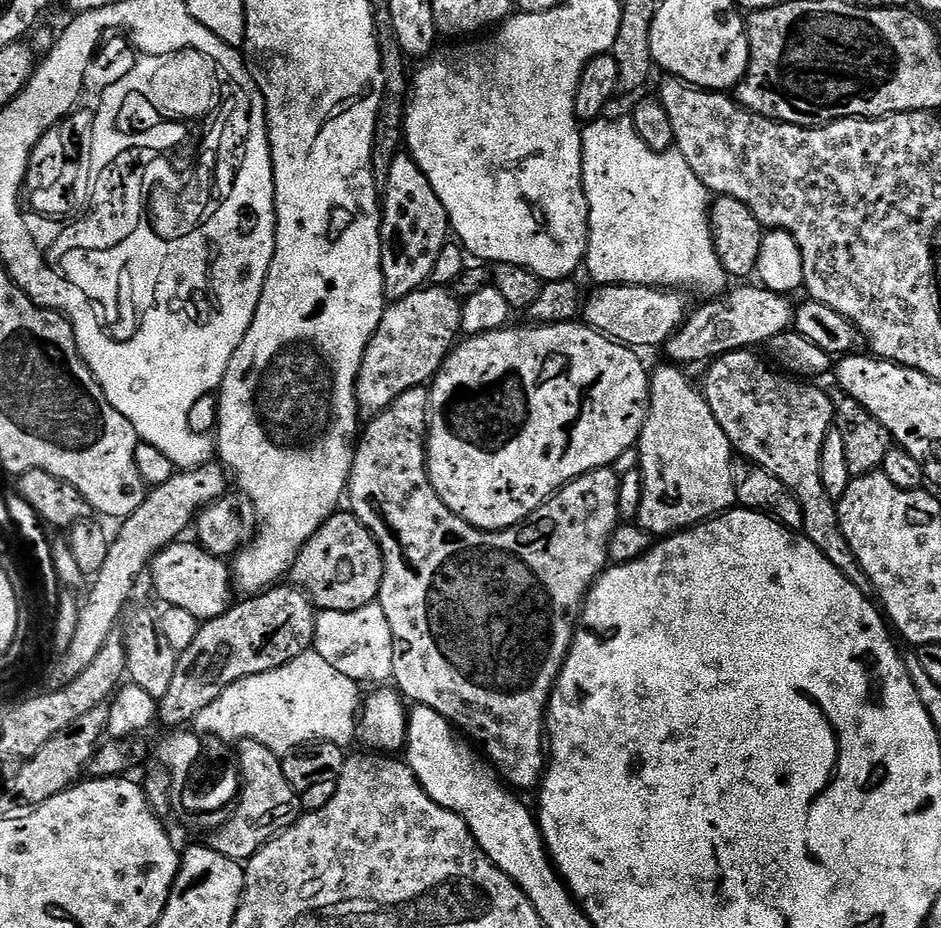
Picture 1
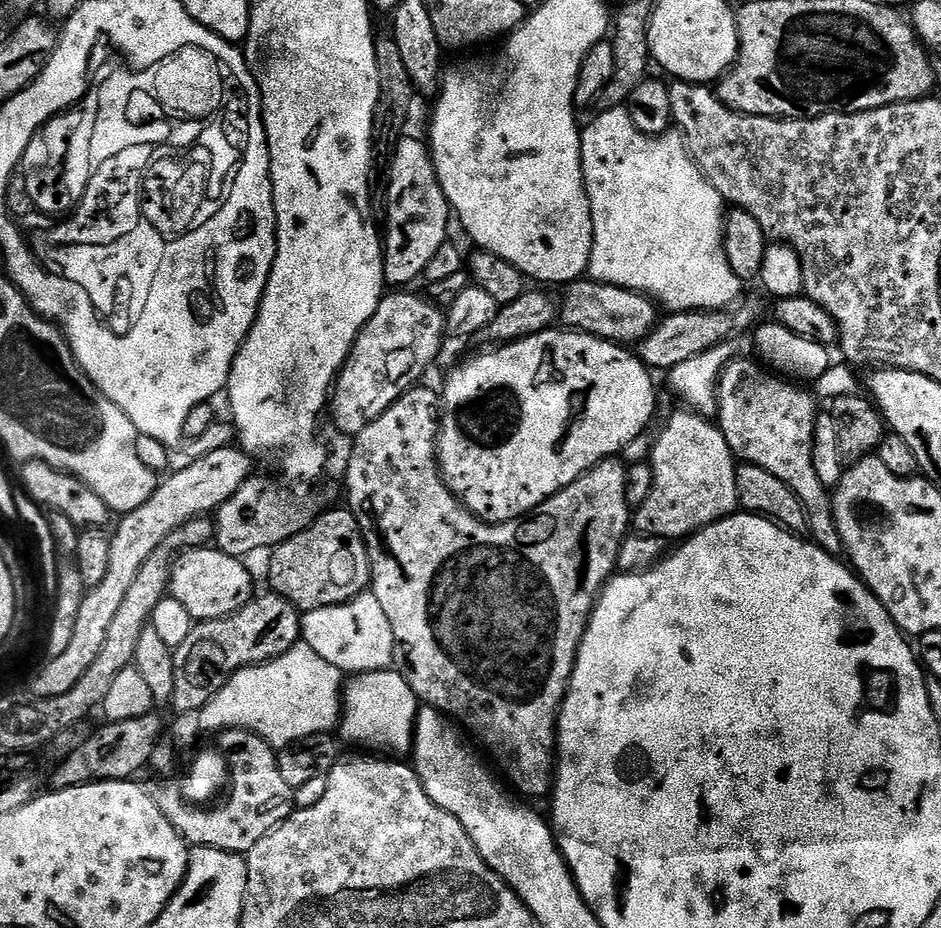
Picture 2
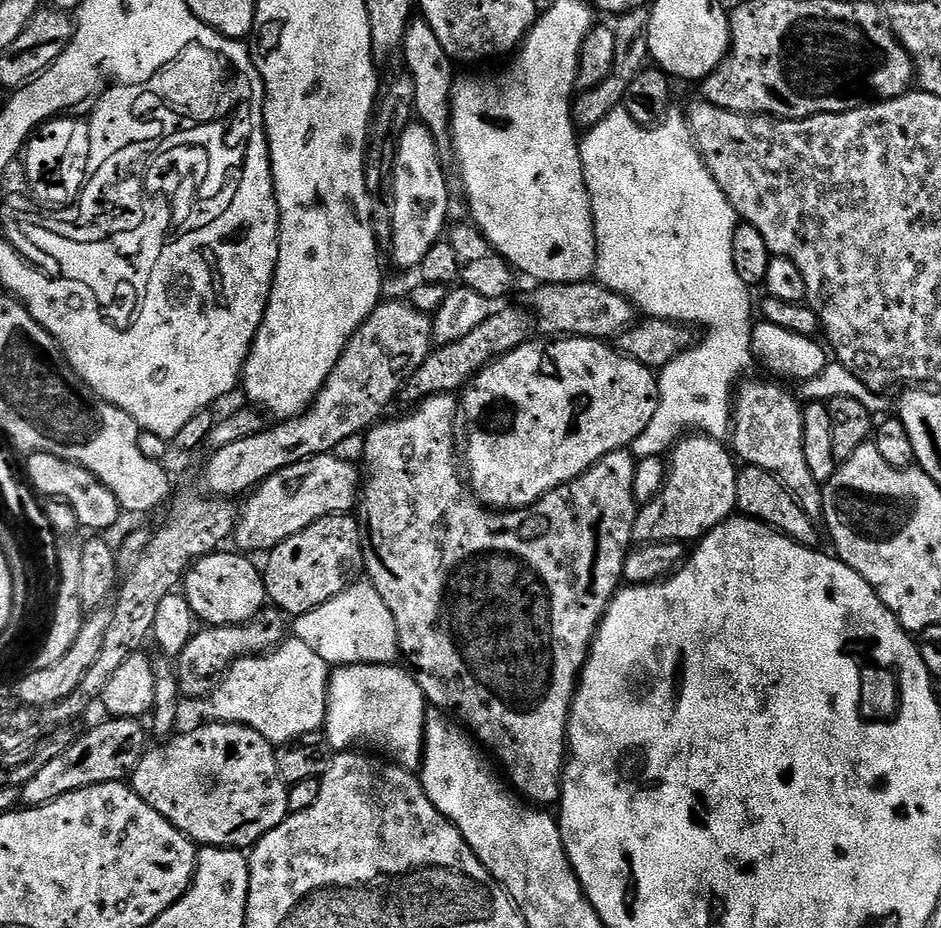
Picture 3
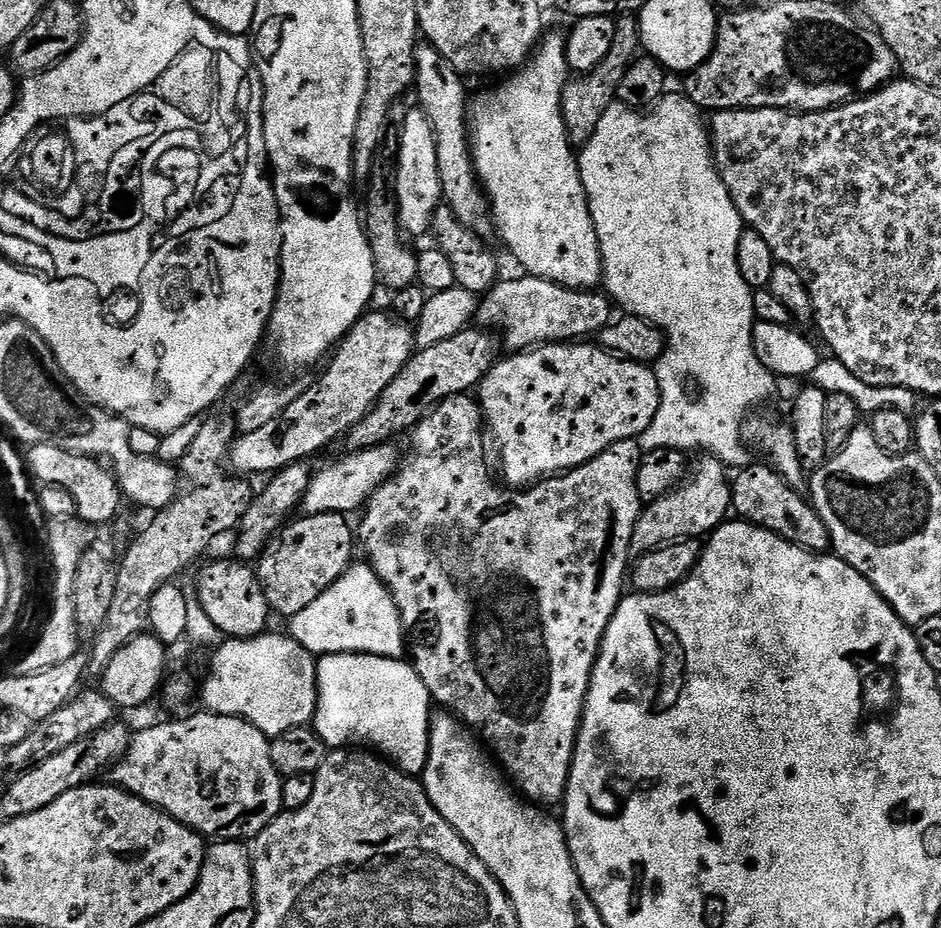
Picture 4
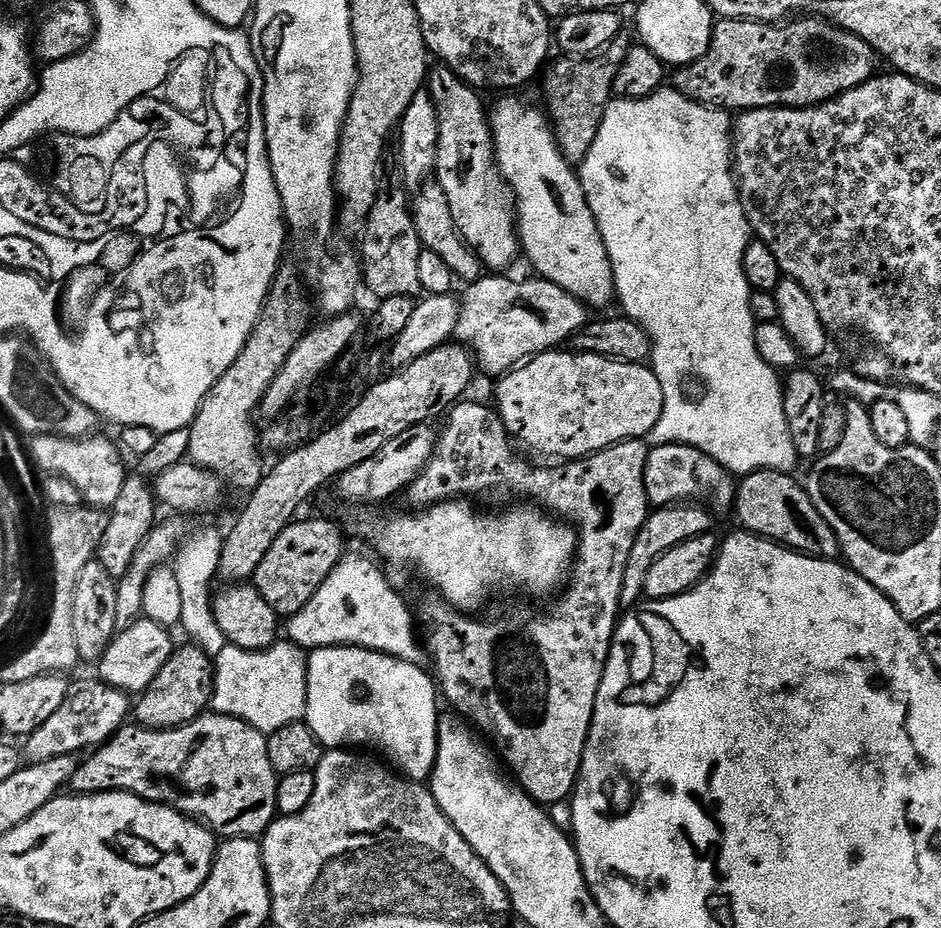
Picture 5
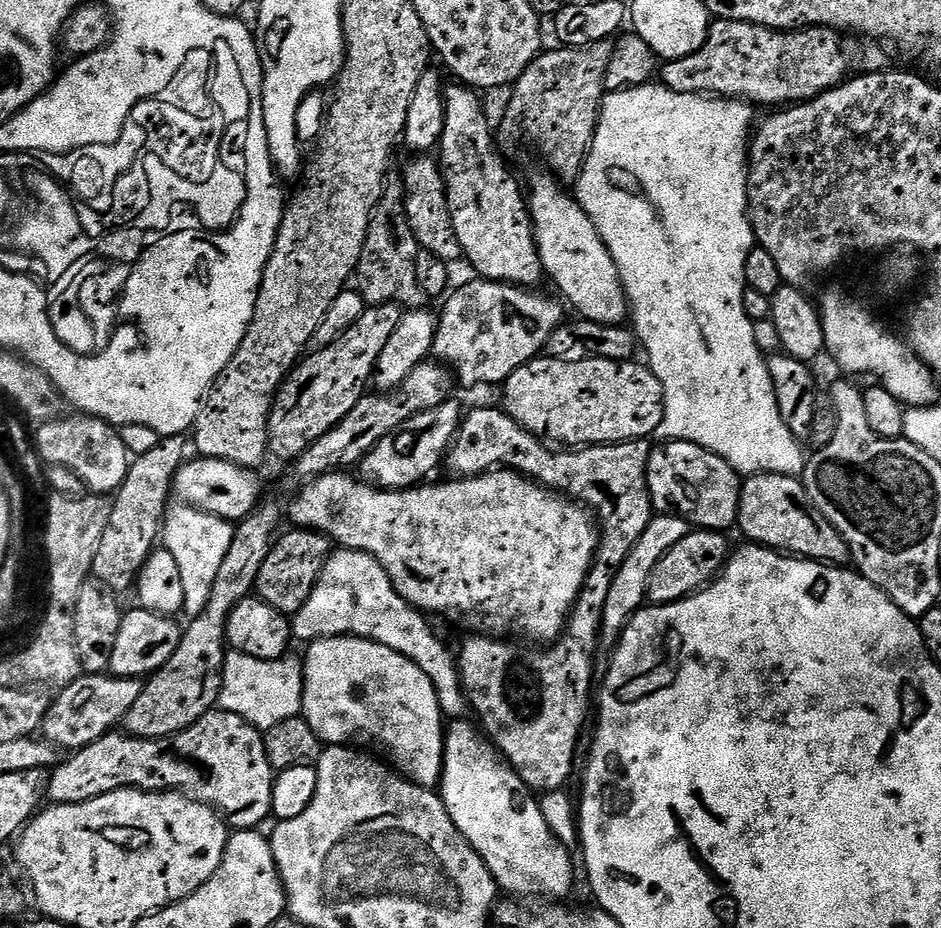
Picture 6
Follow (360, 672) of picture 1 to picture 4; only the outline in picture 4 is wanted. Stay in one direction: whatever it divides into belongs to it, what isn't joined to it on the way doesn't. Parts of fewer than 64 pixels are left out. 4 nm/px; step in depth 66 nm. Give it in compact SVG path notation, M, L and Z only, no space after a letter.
M367 562L353 563L352 567L342 574L342 578L334 582L334 586L330 586L318 598L314 598L314 602L310 602L306 610L291 617L290 624L292 624L290 635L317 658L339 652L361 652L398 660L406 652L406 629L400 617L400 607L396 605L390 590Z

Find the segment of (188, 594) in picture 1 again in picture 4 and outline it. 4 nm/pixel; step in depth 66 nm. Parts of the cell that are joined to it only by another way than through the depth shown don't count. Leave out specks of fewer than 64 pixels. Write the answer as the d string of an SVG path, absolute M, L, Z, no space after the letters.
M216 560L206 565L195 595L202 610L206 610L206 618L210 618L210 622L214 622L214 626L218 626L225 637L248 640L252 636L261 635L269 627L270 609L257 569L247 563L232 560Z

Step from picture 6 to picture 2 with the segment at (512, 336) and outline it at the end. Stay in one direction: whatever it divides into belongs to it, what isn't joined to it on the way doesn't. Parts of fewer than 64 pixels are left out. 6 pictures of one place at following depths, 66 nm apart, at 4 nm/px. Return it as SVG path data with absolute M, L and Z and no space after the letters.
M581 278L567 285L566 292L568 297L562 300L562 324L564 320L565 329L585 332L621 346L632 346L646 338L658 319L657 305L644 293L631 292L629 288L597 284L591 278Z

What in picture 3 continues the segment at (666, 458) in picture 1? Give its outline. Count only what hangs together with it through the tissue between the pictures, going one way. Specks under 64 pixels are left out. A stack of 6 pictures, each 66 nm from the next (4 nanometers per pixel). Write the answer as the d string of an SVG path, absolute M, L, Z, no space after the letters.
M703 434L685 435L676 441L676 446L670 453L670 459L666 464L664 484L660 487L659 494L637 511L632 531L633 541L637 545L654 544L661 540L699 542L710 530L717 528L722 521L729 519L737 511L736 473L738 464L733 453L721 441Z

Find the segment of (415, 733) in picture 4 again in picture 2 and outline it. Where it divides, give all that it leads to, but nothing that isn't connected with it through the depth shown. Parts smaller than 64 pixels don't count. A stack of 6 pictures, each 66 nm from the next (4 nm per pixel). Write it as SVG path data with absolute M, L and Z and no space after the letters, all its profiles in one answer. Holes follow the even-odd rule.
M395 670L361 672L347 681L342 692L342 715L338 725L341 741L353 740L368 748L377 748L377 753L391 754L396 758L413 751L414 729L418 701L404 677ZM344 739L344 740L343 740ZM392 752L392 753L388 753Z

